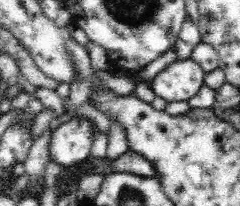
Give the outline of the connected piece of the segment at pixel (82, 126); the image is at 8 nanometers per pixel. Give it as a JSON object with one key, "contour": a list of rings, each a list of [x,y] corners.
{"contour":[[[72,116],[69,121],[61,123],[52,131],[49,144],[49,162],[55,162],[55,164],[67,168],[73,167],[91,156],[94,138],[92,138],[91,127],[89,127],[89,118],[80,119]]]}

